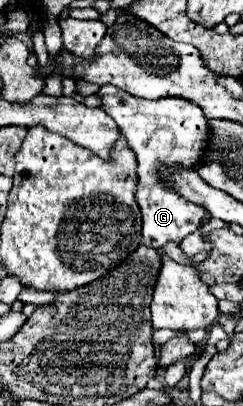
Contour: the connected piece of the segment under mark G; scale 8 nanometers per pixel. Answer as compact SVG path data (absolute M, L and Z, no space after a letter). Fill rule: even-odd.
M104 85L98 95L104 101L102 109L116 121L120 133L128 139L138 159L136 201L142 211L142 245L164 249L168 243L180 243L186 235L200 227L206 211L200 205L186 201L180 193L168 191L160 179L160 167L196 169L204 161L210 133L204 111L182 97L162 97L150 101L132 97L130 93L124 93L112 85Z

